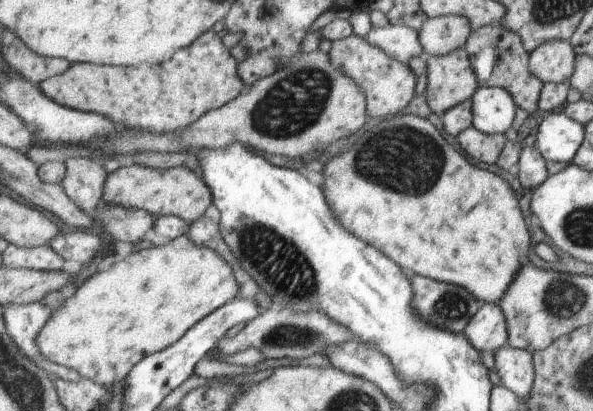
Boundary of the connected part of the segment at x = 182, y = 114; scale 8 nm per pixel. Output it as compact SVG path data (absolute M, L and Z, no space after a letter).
M209 31L161 65L107 67L79 62L39 86L51 99L65 106L109 116L117 125L164 134L185 130L211 110L237 99L249 87L240 78L238 67L223 39Z

